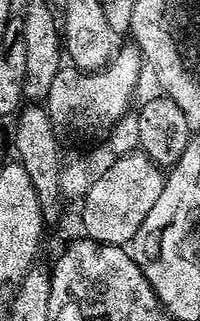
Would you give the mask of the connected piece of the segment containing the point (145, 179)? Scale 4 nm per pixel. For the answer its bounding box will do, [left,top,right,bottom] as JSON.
[80,152,165,247]

